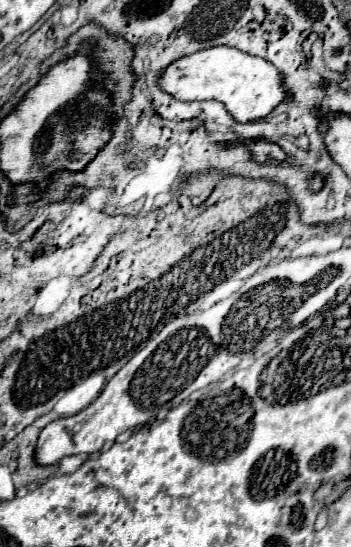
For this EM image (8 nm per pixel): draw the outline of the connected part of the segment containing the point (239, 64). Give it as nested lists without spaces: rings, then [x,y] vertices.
[[[208,47],[172,61],[160,73],[158,87],[178,101],[216,99],[224,103],[228,113],[240,123],[262,119],[284,99],[276,67],[260,57],[246,55],[232,47]]]

